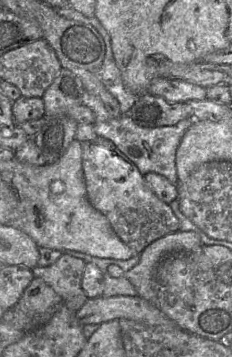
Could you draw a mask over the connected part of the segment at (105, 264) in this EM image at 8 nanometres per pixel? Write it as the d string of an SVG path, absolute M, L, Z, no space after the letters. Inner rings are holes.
M86 254L89 262L99 267L104 277L104 289L101 297L137 296L137 290L128 280L126 273L140 260L140 254L135 254L127 260L100 258Z

